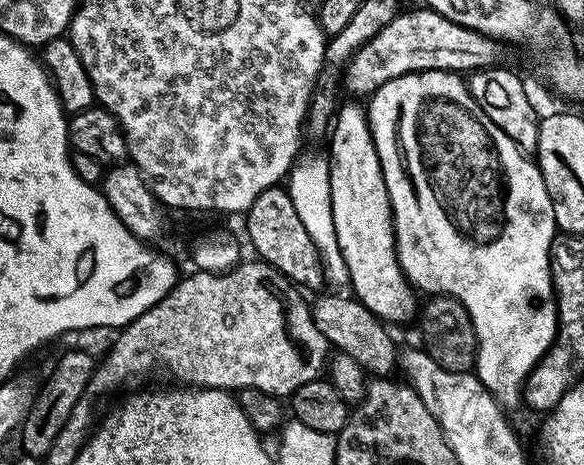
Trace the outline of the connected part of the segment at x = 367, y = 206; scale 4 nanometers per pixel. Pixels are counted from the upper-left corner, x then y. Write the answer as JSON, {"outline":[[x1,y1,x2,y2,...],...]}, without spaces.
{"outline":[[351,102,335,113,329,132,329,199,333,206,330,222,337,230,337,246,345,258,347,278,354,299,359,300,372,314,392,325,416,315,416,289,412,288,395,256,395,224,391,220,389,190,377,158,377,150,367,121,364,105]]}

